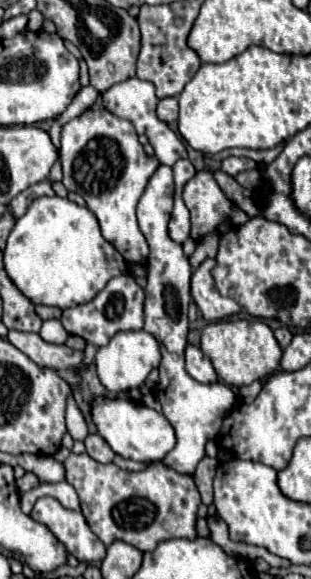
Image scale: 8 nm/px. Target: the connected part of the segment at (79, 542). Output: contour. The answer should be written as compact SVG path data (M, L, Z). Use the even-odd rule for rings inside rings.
M40 497L30 515L46 525L78 561L92 563L106 557L104 543L90 531L84 515L62 507L54 497Z

